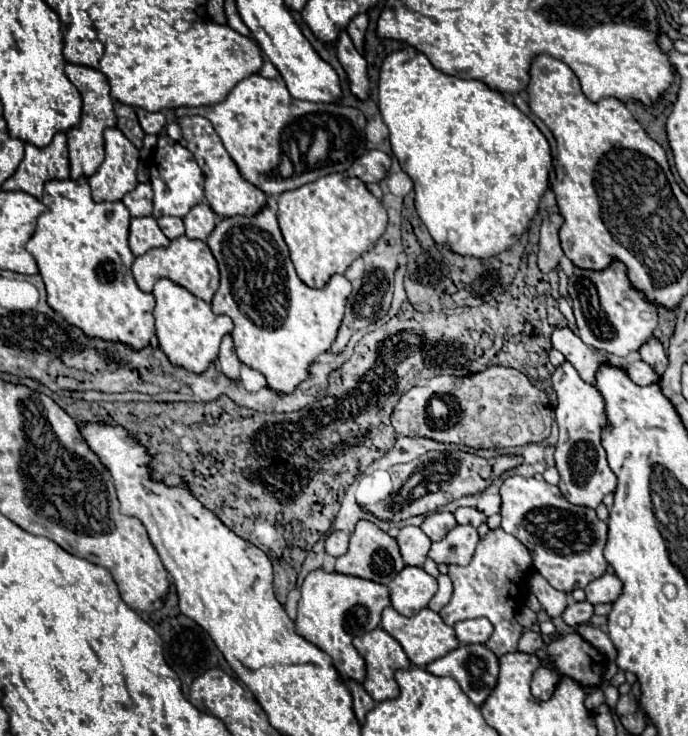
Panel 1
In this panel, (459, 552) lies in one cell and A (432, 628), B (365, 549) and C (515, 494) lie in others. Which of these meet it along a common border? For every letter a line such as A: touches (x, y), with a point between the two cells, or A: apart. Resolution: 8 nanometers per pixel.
A: apart
B: apart
C: apart

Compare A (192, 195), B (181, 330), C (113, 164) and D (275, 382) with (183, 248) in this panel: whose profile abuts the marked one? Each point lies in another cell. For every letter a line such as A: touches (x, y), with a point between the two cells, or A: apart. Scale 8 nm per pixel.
A: apart
B: touches (181, 286)
C: apart
D: touches (217, 268)

